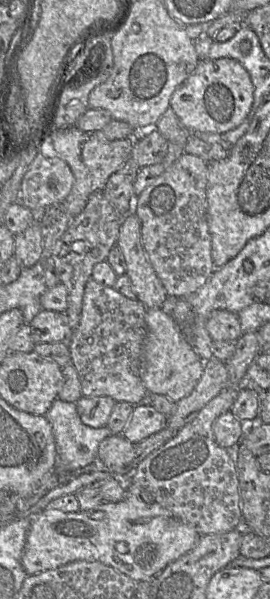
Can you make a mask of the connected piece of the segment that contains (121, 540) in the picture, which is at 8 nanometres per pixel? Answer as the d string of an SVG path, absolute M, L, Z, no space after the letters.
M122 434L104 439L98 449L97 461L126 484L125 498L116 503L103 503L88 511L63 512L45 509L32 518L26 544L21 557L27 575L57 569L75 561L99 561L127 575L136 582L153 579L167 565L190 551L201 535L190 525L176 518L169 510L157 503L146 503L139 495L138 488L130 480L136 463L135 444Z

